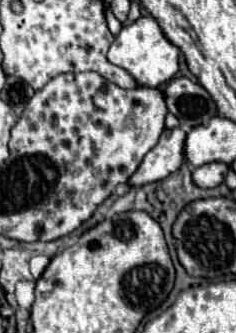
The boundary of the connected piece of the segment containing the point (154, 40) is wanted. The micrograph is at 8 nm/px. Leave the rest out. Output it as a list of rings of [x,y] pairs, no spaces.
[[[141,16],[131,26],[121,28],[121,32],[115,36],[115,42],[111,44],[107,52],[107,60],[125,72],[131,74],[131,78],[145,88],[161,88],[167,84],[179,70],[179,48],[173,46],[165,34],[161,32],[159,24],[151,16]]]

